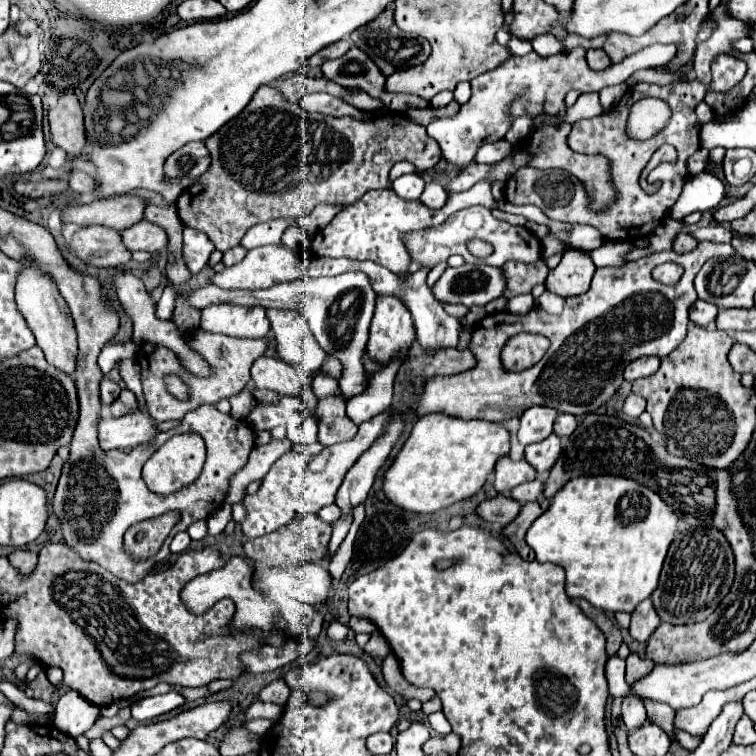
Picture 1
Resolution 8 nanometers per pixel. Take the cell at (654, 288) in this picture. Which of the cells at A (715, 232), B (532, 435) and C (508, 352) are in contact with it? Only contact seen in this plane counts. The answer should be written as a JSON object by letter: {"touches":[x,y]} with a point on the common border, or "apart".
{"A":{"touches":[721,242]},"B":{"touches":[540,405]},"C":{"touches":[531,333]}}

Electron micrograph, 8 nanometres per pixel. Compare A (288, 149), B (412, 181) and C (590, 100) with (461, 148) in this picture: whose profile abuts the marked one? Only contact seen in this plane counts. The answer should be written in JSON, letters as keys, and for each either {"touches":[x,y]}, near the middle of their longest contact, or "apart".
{"A":{"touches":[434,140]},"B":"apart","C":{"touches":[589,92]}}

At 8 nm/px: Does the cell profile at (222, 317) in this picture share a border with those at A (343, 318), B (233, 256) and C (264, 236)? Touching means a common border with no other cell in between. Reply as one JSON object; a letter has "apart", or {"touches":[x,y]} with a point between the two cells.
{"A":{"touches":[234,303]},"B":"apart","C":"apart"}

